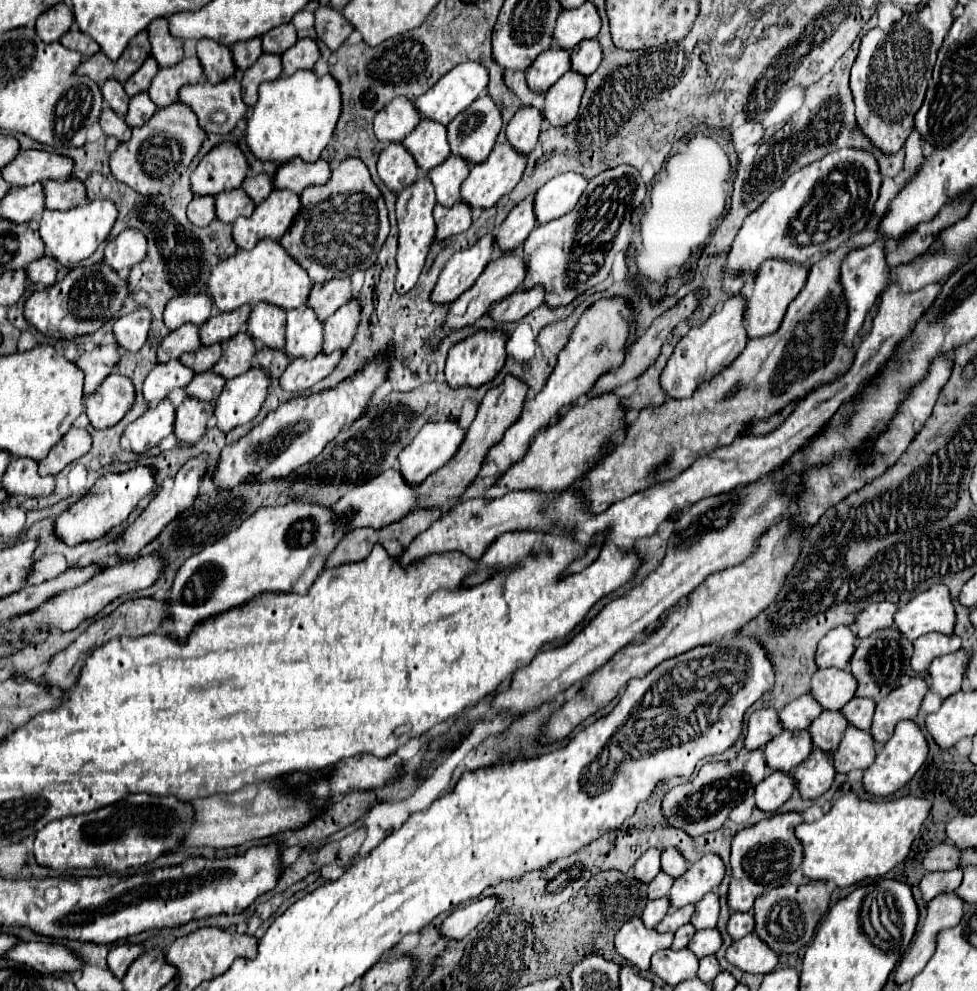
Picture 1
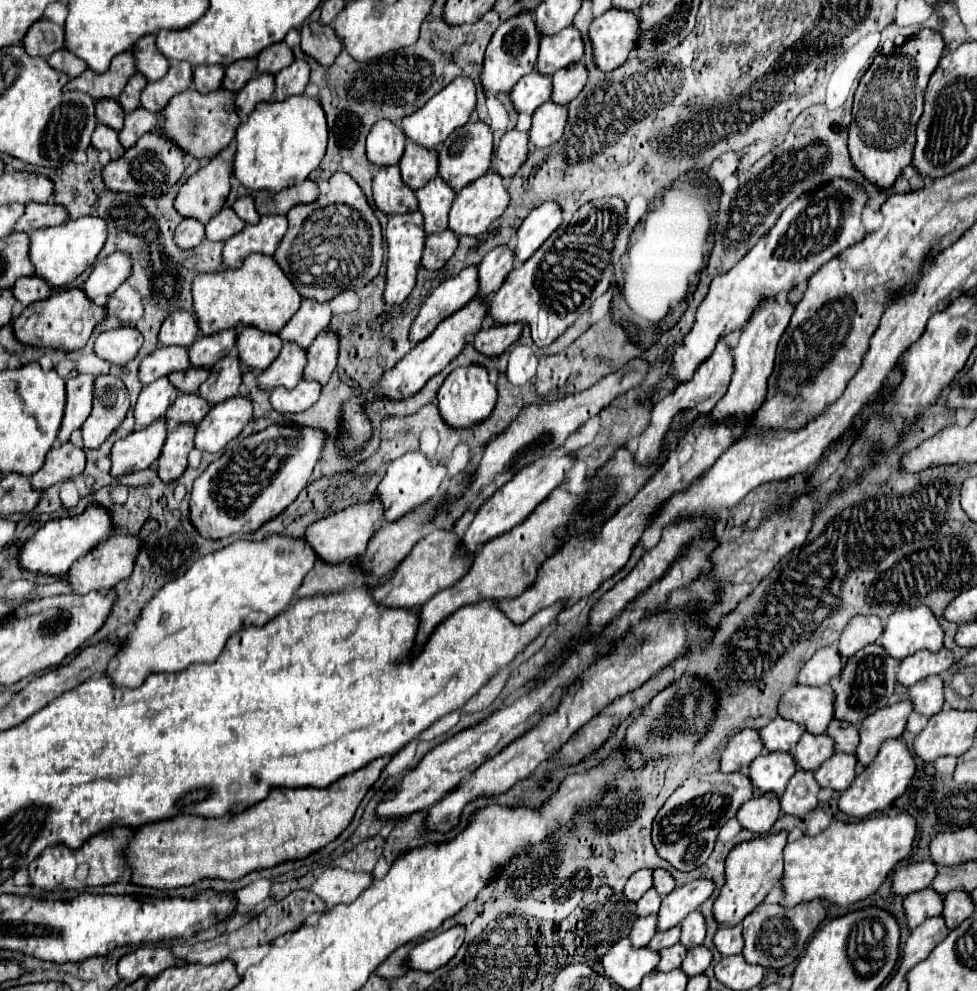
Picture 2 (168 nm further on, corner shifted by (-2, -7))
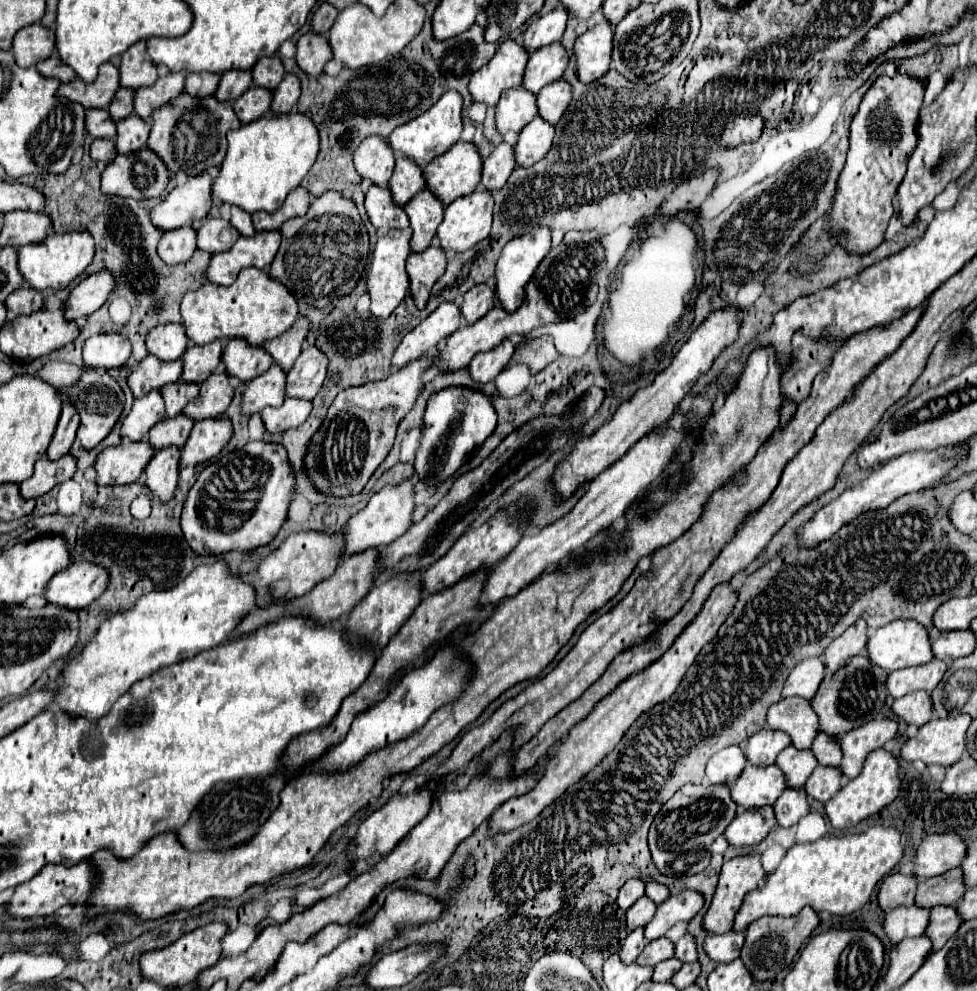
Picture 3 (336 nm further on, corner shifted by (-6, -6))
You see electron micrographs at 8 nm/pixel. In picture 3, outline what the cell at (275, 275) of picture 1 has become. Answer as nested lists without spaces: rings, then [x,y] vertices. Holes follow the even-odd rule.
[[[250,266],[244,268],[230,286],[206,282],[198,290],[186,292],[180,312],[186,334],[196,344],[208,344],[224,336],[242,336],[250,344],[260,346],[266,340],[284,334],[294,324],[298,318],[298,302],[282,282],[274,280],[266,270]]]

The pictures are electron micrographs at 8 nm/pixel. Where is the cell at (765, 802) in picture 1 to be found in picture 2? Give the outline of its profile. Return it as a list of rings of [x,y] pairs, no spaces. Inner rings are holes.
[[[766,793],[746,801],[736,813],[738,823],[756,835],[766,835],[778,817],[780,817],[780,805],[778,795],[774,793]]]

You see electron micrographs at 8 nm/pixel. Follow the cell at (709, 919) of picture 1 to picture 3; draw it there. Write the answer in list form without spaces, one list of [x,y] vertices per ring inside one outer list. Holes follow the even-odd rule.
[[[684,934],[678,942],[676,942],[676,956],[682,962],[694,962],[698,960],[698,948],[696,948],[696,938],[692,934]]]

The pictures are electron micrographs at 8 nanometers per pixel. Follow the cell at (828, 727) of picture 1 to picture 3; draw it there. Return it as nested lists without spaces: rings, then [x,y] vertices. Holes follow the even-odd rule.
[[[790,744],[778,754],[776,764],[782,768],[790,788],[802,788],[810,778],[810,772],[818,766],[818,760],[814,760],[814,752],[810,748],[798,750]]]

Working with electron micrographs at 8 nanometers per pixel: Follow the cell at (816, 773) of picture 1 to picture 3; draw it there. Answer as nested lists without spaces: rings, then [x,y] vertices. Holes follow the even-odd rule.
[[[786,788],[782,792],[782,796],[774,802],[774,812],[776,812],[778,826],[788,828],[788,826],[796,824],[802,816],[806,816],[810,812],[806,790],[802,790],[802,788]]]

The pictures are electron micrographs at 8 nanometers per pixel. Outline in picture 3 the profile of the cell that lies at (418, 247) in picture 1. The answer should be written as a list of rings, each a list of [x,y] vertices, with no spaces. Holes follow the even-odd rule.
[[[392,228],[388,232],[382,232],[376,242],[376,248],[372,252],[372,262],[370,262],[370,274],[368,274],[368,292],[372,298],[370,310],[378,318],[390,316],[410,290],[410,278],[406,272],[406,258],[412,252],[410,240],[412,240],[412,228],[404,228],[404,230]]]

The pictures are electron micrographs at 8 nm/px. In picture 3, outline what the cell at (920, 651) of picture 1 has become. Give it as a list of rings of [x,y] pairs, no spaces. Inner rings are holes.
[[[934,658],[930,664],[920,664],[914,668],[902,668],[902,670],[890,672],[886,686],[894,698],[900,698],[916,690],[932,692],[932,688],[942,680],[944,672],[946,672],[946,664]]]

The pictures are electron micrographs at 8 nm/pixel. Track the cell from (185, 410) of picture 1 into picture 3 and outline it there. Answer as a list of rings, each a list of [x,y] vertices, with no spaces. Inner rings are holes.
[[[166,446],[160,448],[148,468],[146,468],[146,486],[152,490],[156,498],[162,502],[168,502],[178,486],[178,474],[180,474],[180,448]]]

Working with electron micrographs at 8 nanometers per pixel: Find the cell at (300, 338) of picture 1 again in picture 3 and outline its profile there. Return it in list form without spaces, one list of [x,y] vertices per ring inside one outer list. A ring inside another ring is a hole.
[[[274,364],[268,372],[248,382],[242,400],[242,412],[254,414],[266,406],[280,406],[284,398],[286,398],[286,372],[278,364]]]

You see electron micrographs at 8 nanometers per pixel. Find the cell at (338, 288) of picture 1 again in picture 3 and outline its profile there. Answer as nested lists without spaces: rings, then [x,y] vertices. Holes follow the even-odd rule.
[[[300,316],[282,336],[270,340],[264,344],[264,348],[272,354],[276,364],[282,364],[282,368],[288,372],[296,358],[302,352],[302,342],[306,340],[310,332],[310,320],[306,316]]]

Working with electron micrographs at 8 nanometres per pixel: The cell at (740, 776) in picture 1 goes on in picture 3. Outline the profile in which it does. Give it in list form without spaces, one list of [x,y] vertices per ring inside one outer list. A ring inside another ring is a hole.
[[[684,784],[656,814],[650,826],[652,860],[662,874],[684,878],[708,868],[712,858],[712,842],[728,828],[738,812],[738,804],[730,798],[728,784]]]

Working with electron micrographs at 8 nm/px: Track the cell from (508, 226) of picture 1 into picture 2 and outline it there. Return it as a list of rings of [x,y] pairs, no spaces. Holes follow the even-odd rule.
[[[510,247],[492,249],[478,267],[476,297],[482,301],[490,299],[490,295],[494,295],[502,287],[502,281],[512,271],[512,263],[514,263],[514,253]]]

